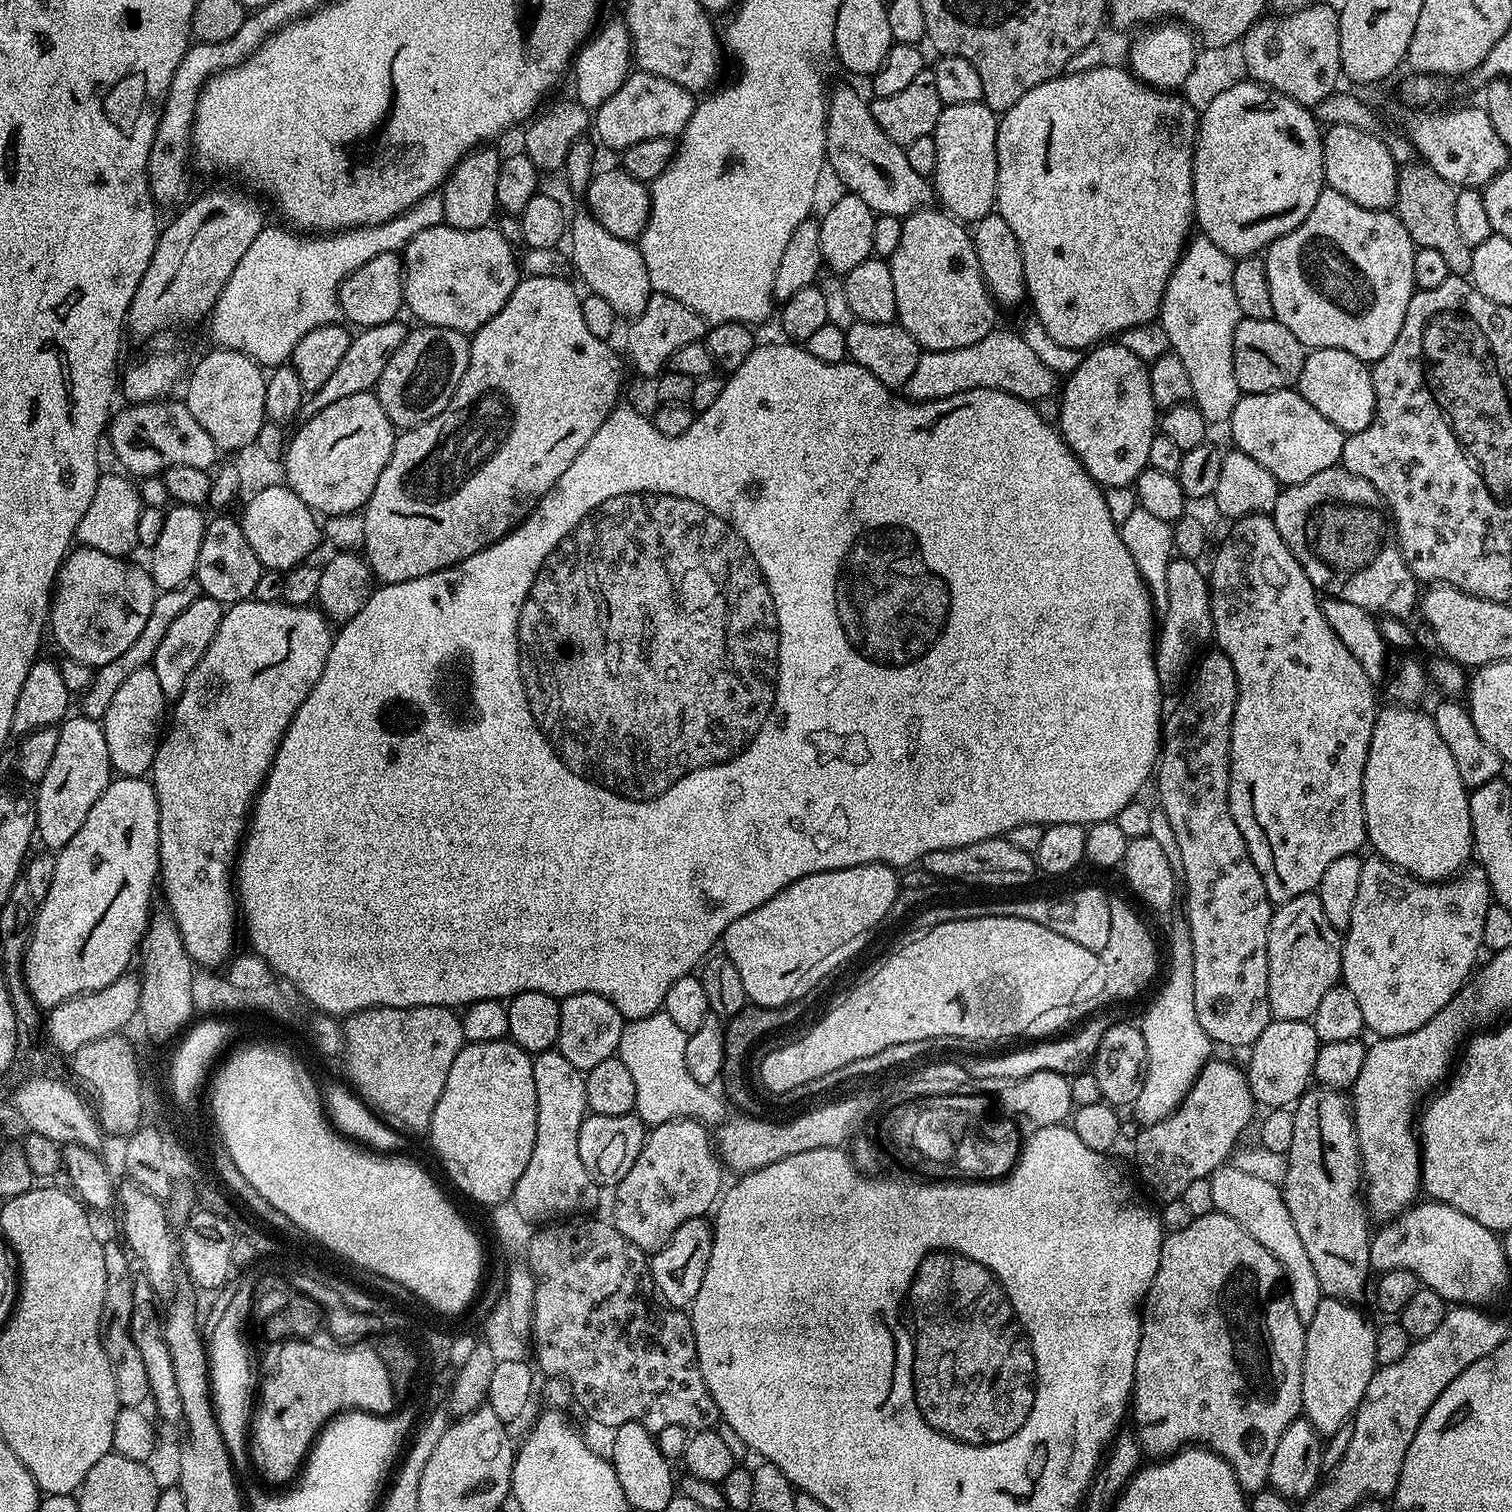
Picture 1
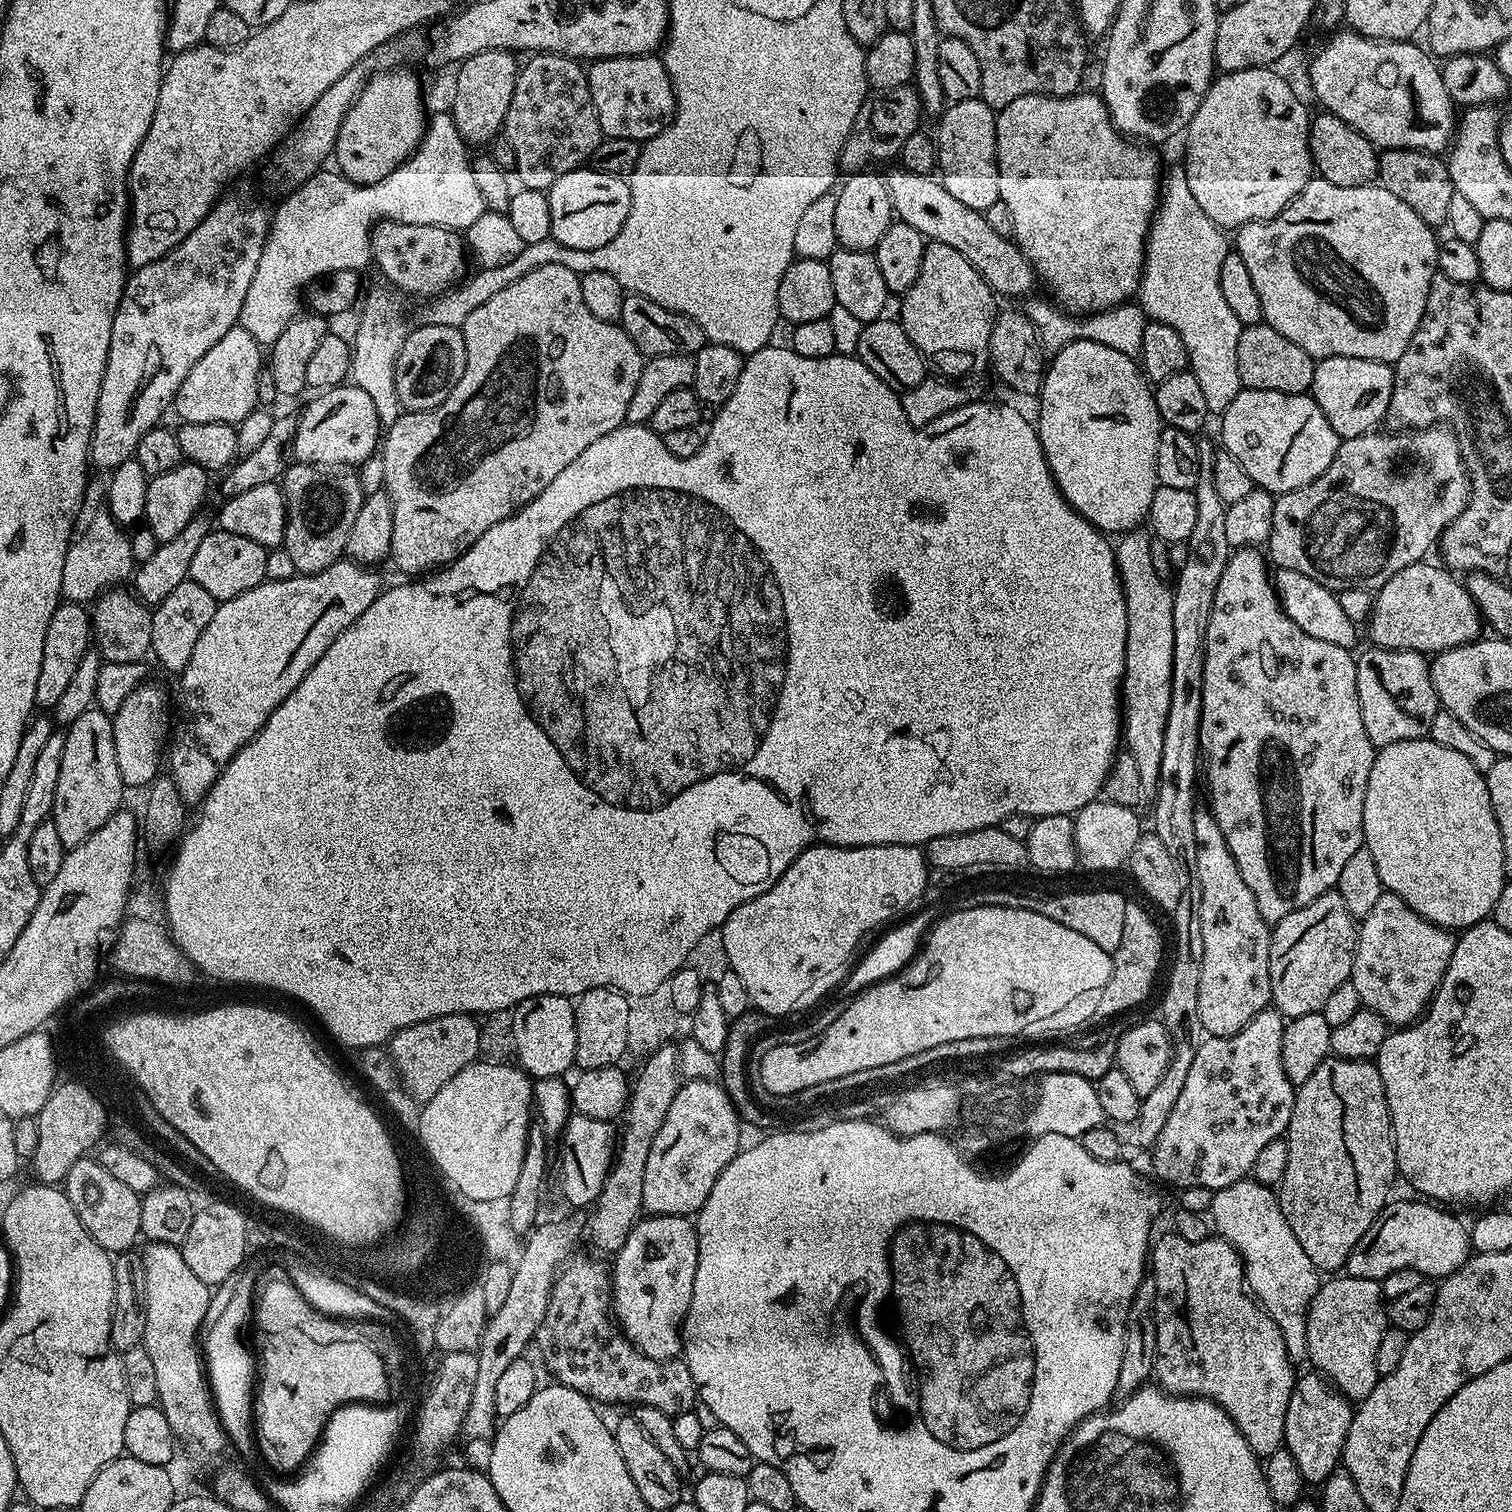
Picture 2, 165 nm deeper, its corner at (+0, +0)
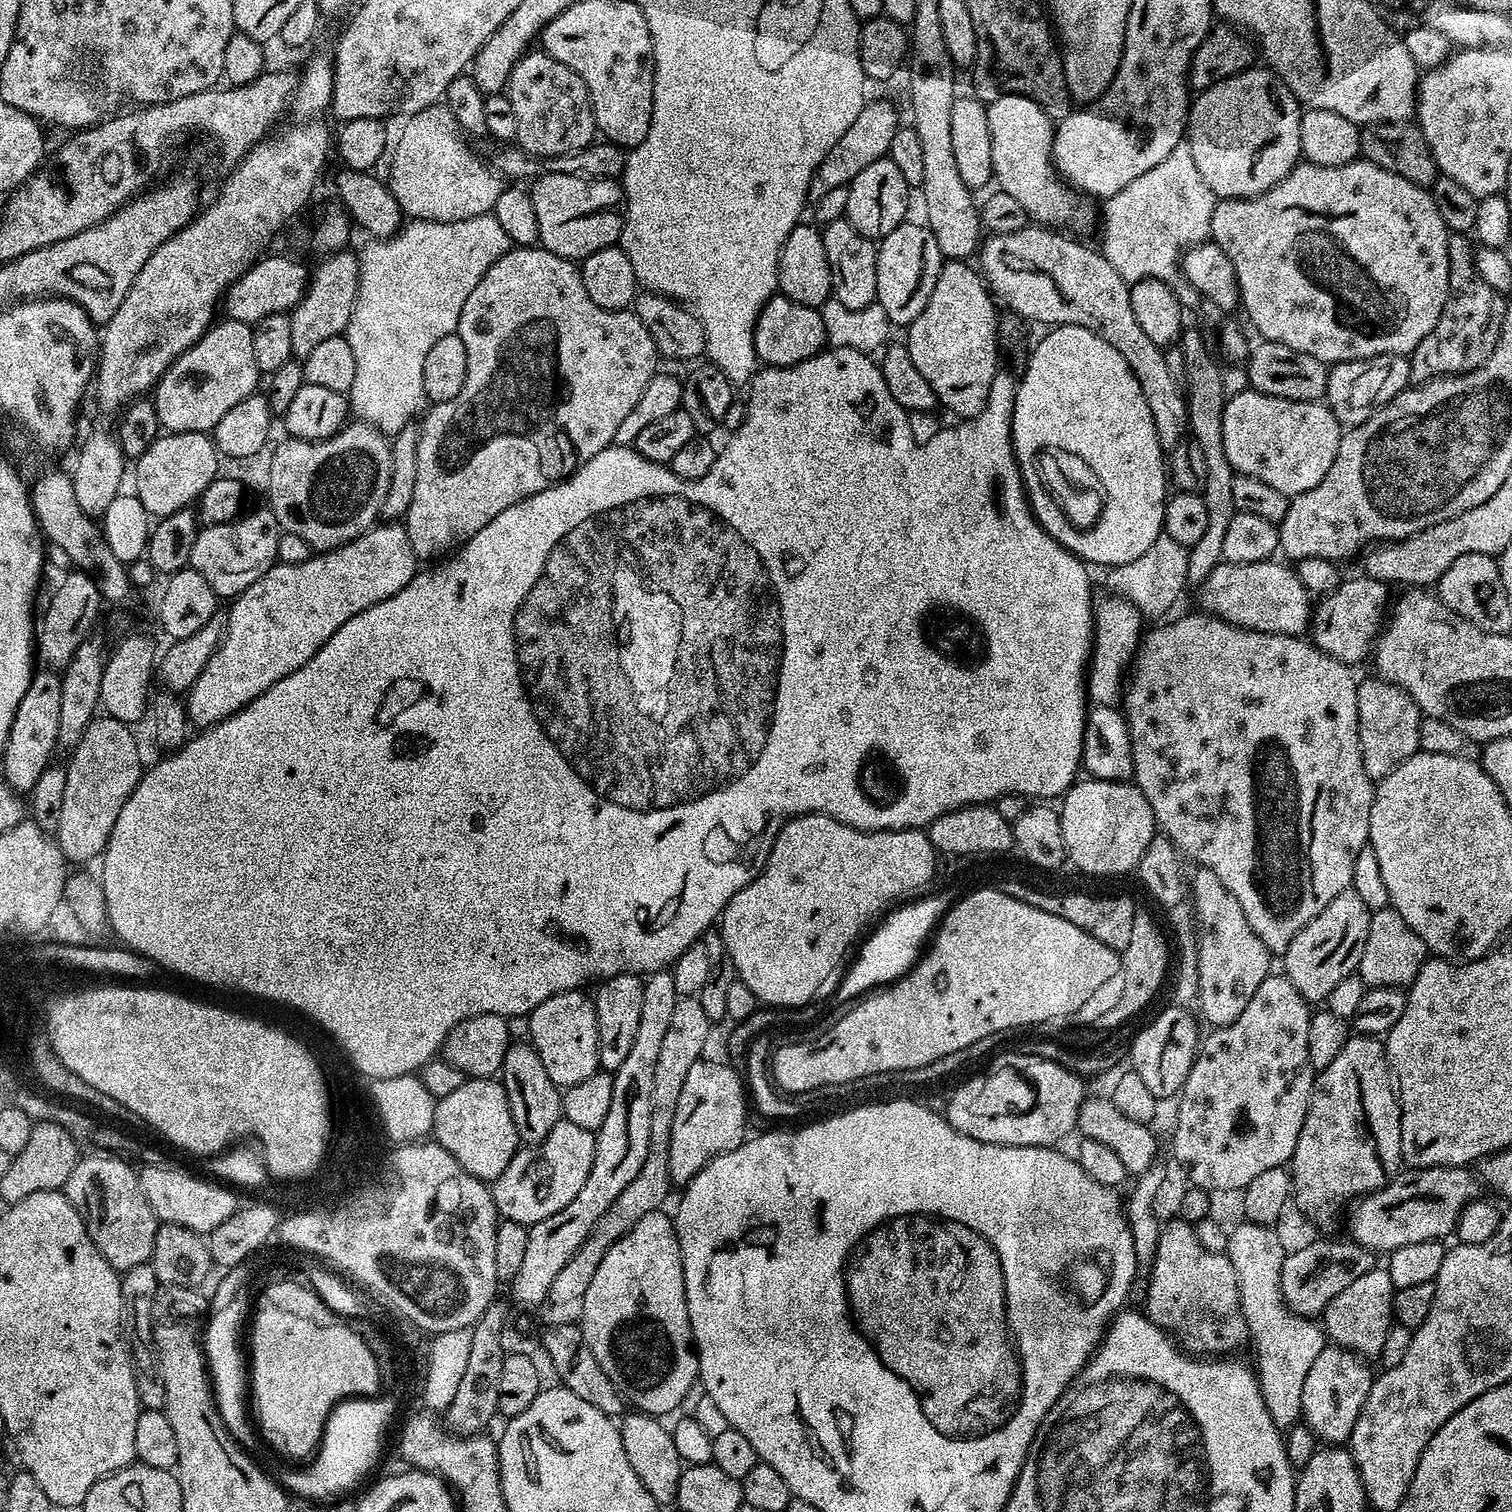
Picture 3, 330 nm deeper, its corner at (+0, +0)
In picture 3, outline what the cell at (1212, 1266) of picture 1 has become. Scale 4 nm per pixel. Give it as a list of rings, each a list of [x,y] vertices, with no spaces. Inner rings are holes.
[[[1173,1218],[1161,1227],[1158,1254],[1150,1275],[1146,1315],[1185,1353],[1196,1358],[1224,1358],[1249,1343],[1234,1266],[1227,1254],[1206,1250],[1206,1246],[1198,1242],[1193,1225]]]

